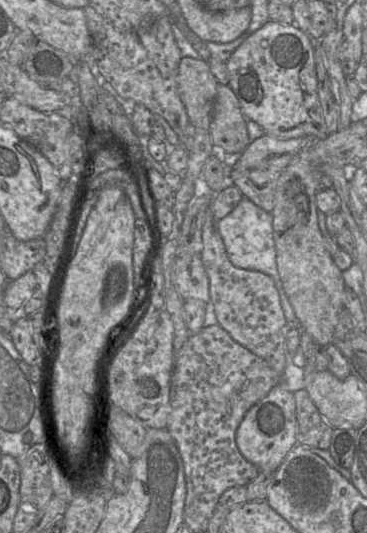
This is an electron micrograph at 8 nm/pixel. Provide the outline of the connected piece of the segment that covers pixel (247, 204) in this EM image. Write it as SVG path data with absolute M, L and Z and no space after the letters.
M243 197L231 213L216 221L216 227L231 263L237 268L259 271L270 276L279 294L280 304L287 323L300 326L278 274L271 213L266 212L250 199Z

